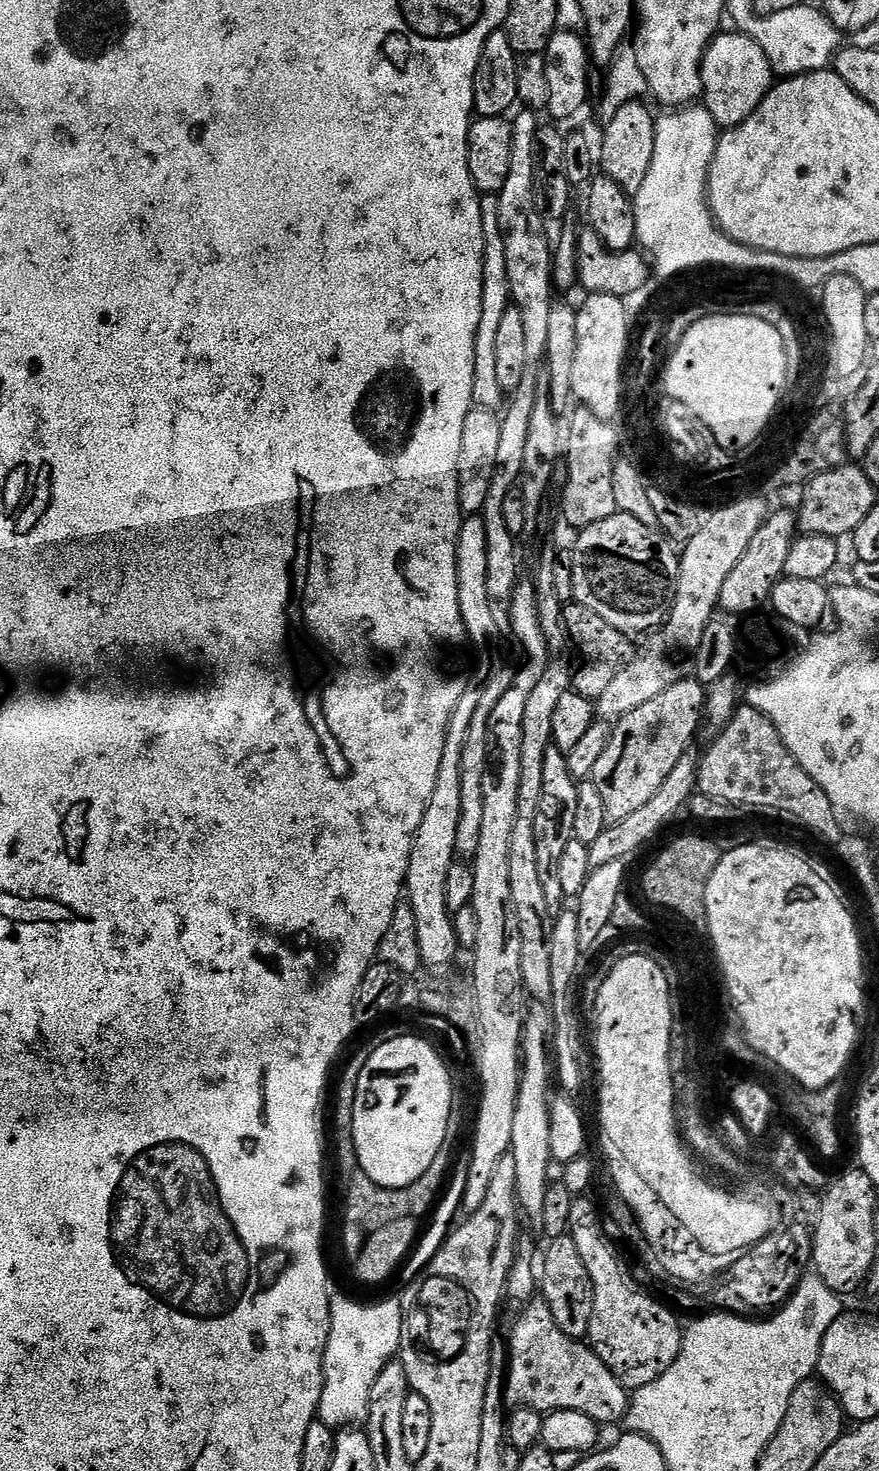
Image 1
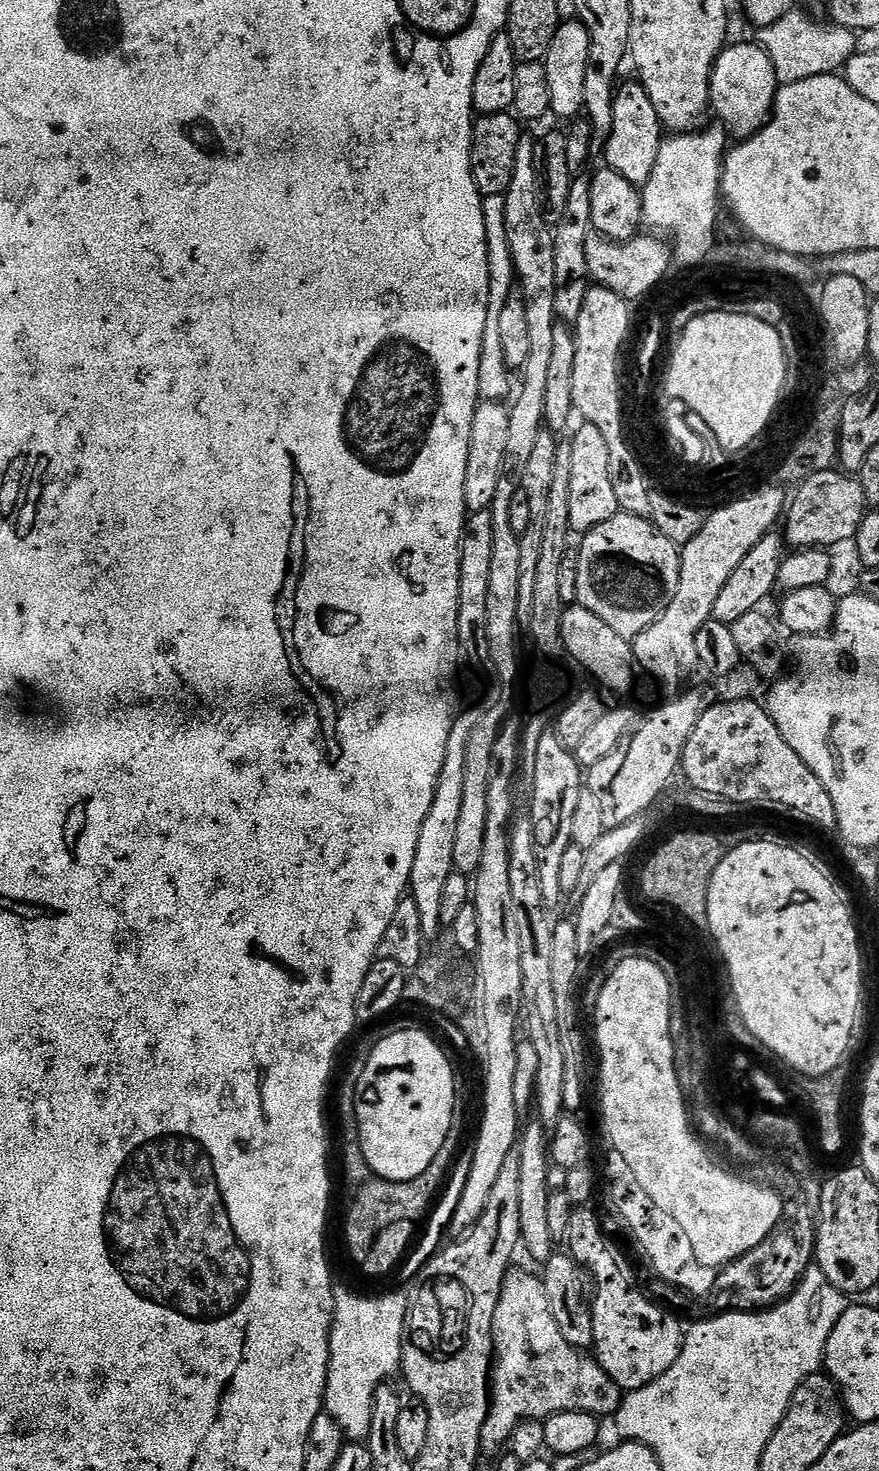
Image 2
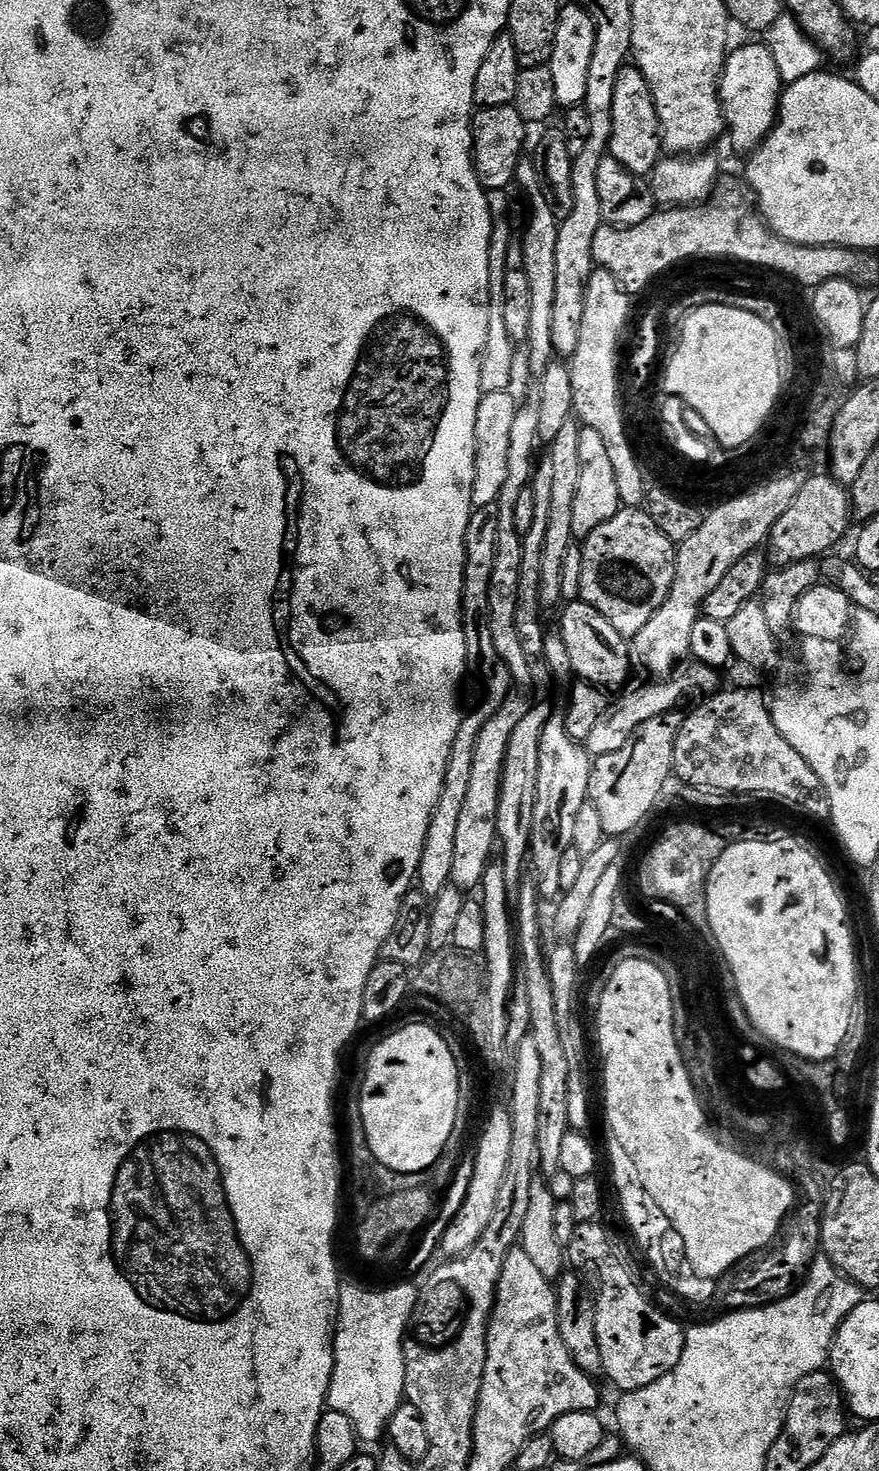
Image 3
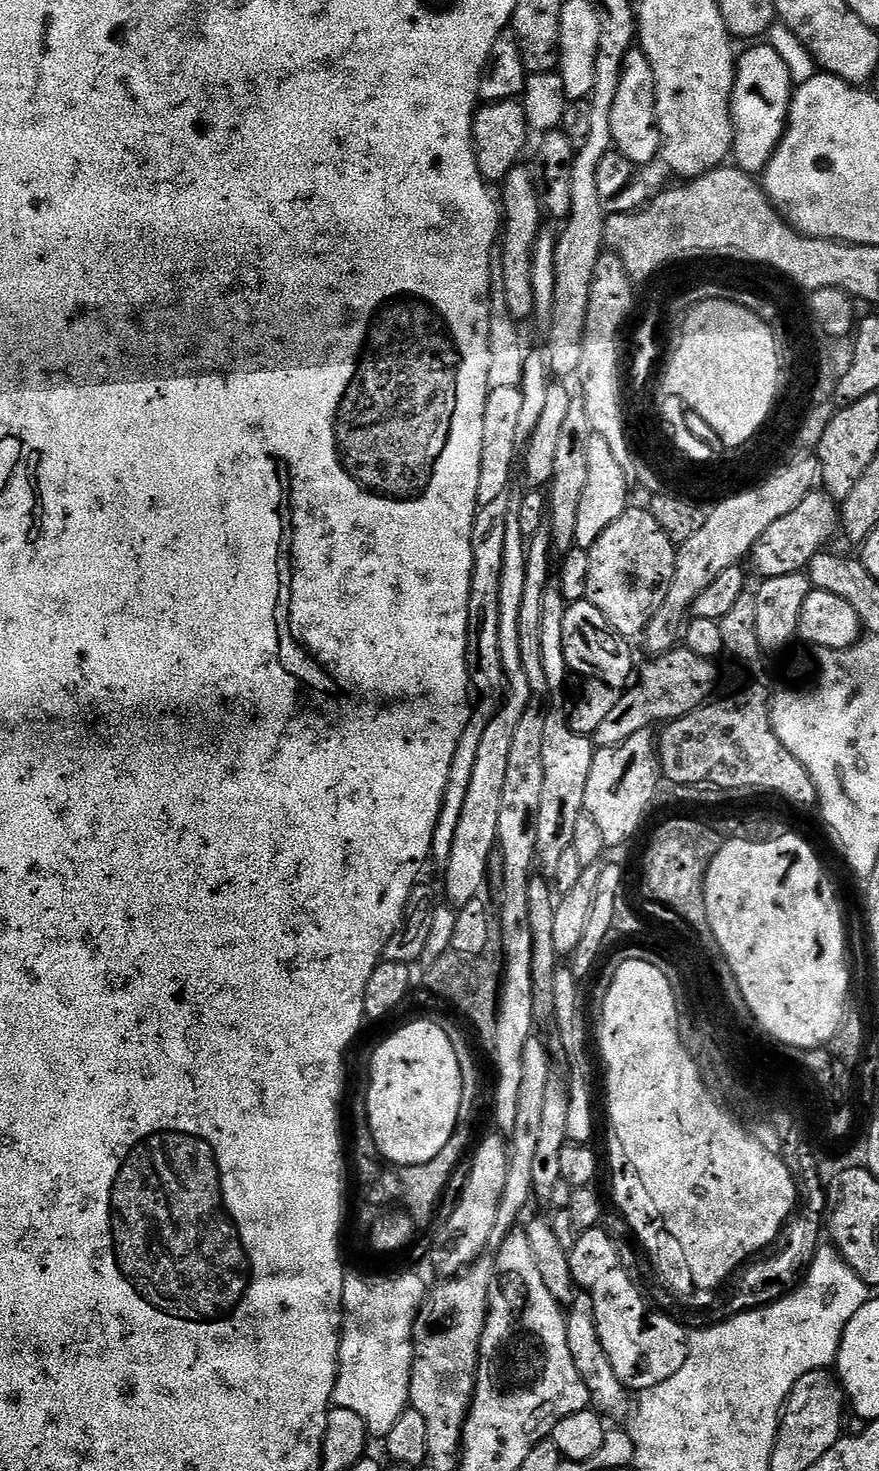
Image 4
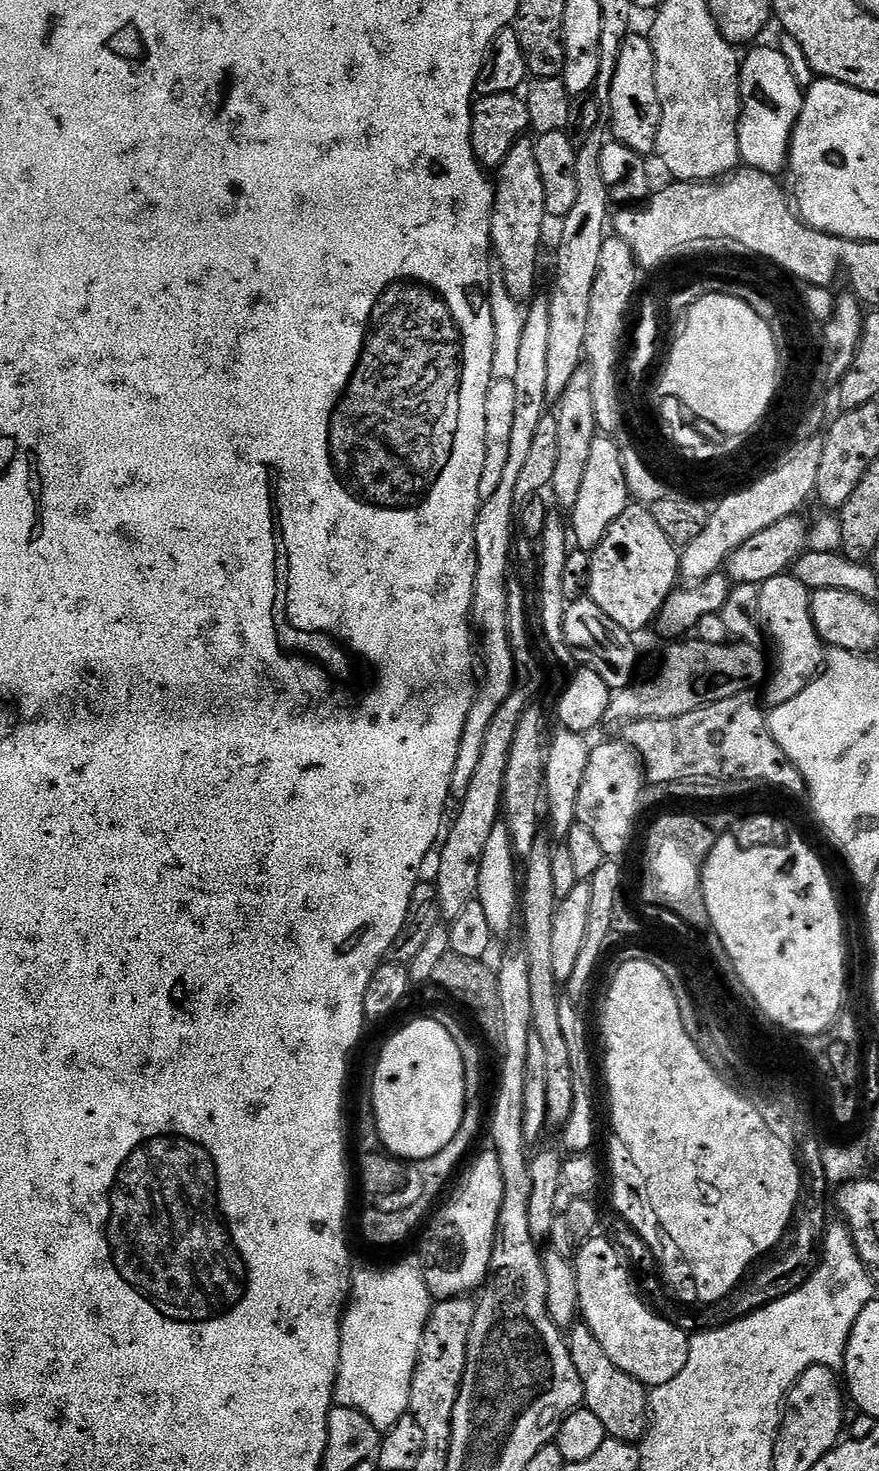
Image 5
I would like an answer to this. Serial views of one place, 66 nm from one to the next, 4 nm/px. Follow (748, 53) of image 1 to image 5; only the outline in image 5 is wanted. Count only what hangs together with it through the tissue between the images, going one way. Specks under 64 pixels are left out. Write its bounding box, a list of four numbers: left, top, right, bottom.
[738,46,805,173]

